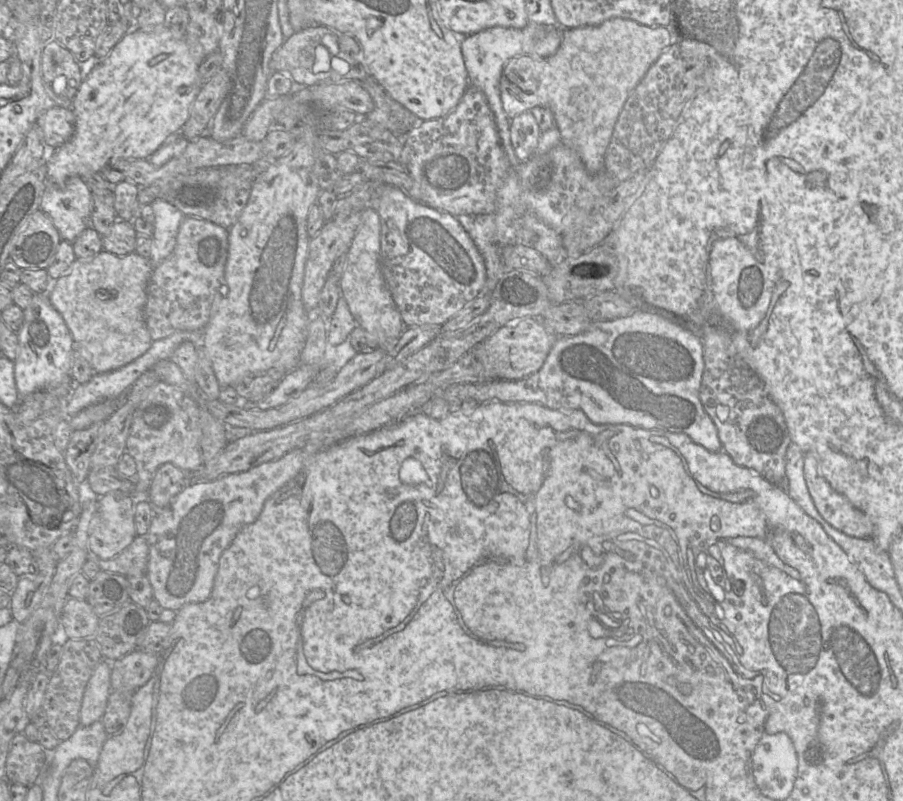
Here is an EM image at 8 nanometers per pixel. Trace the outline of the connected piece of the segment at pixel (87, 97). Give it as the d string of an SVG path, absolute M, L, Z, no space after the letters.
M136 26L131 28L116 44L110 54L100 61L93 62L87 68L86 78L83 80L78 93L72 100L72 111L75 115L74 133L66 143L57 148L53 148L49 153L49 159L46 161L47 180L58 186L63 186L70 177L84 177L93 172L100 172L106 165L119 159L148 159L164 144L169 136L180 135L182 127L188 120L191 106L202 88L198 74L199 65L191 56L186 39L176 39L166 26L160 32L144 32Z

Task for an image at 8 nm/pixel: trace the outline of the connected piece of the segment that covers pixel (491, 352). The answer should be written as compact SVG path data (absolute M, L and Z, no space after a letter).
M520 318L516 320L517 321L512 325L508 325L500 328L490 337L486 338L484 341L482 341L480 344L478 344L477 346L475 346L473 349L470 350L470 351L474 351L476 358L482 363L485 371L493 380L522 380L525 377L528 377L529 375L535 373L543 365L550 349L552 348L554 342L558 337L552 334L538 318Z

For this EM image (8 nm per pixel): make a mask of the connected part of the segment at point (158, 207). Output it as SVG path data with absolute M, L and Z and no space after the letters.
M160 198L152 202L155 227L152 235L150 261L155 268L174 250L179 226L185 215L171 203Z

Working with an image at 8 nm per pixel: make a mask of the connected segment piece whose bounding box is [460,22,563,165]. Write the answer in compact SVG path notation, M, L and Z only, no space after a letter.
M528 22L523 28L491 27L470 36L461 37L460 47L464 65L471 85L479 88L486 96L491 112L494 116L499 138L508 154L512 165L520 161L515 156L510 139L510 120L506 115L500 97L500 78L503 67L512 58L521 55L532 55L547 58L553 56L562 41L563 28L546 26Z

